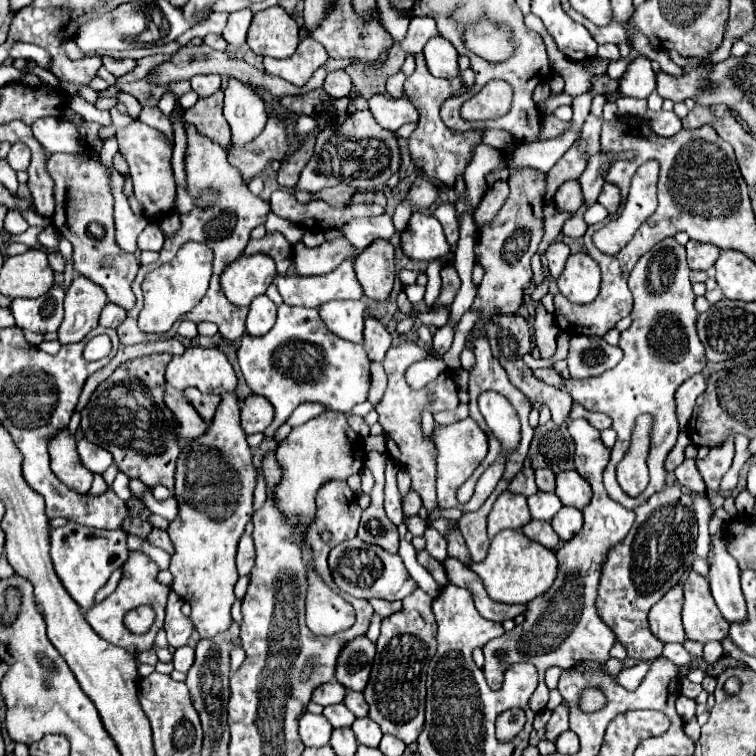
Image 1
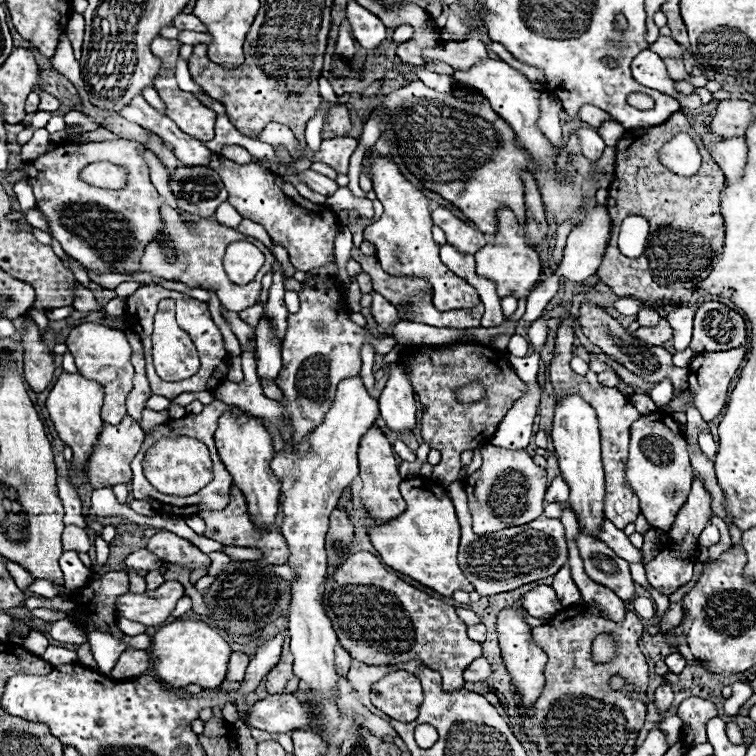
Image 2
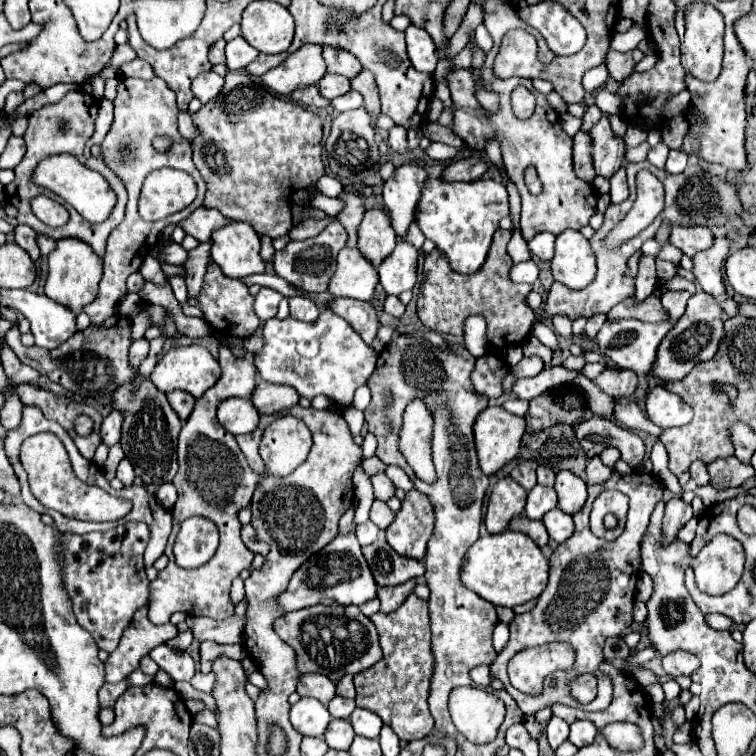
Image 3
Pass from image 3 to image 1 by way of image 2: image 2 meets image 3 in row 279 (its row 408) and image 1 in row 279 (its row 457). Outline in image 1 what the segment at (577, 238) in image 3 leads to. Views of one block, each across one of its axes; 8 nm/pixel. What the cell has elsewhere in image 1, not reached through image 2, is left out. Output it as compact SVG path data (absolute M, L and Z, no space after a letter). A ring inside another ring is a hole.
M584 252L570 254L562 274L558 276L560 292L576 304L588 304L600 290L600 268Z

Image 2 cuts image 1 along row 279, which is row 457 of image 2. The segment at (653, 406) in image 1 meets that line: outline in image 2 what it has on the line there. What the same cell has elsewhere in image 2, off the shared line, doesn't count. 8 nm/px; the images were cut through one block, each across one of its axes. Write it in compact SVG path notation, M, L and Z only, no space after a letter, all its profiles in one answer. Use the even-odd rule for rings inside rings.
M652 412L642 416L630 426L630 456L626 464L626 484L640 498L640 510L650 526L664 532L674 524L676 512L688 498L694 470L690 466L688 444L680 434L680 428L664 412Z

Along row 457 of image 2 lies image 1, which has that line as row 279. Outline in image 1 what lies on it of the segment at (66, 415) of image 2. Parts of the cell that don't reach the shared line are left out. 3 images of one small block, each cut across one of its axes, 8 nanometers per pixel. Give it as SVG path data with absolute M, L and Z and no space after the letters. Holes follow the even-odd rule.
M76 276L64 300L66 314L58 328L60 344L80 342L90 330L94 330L106 302L106 292L98 284L92 284L84 276Z

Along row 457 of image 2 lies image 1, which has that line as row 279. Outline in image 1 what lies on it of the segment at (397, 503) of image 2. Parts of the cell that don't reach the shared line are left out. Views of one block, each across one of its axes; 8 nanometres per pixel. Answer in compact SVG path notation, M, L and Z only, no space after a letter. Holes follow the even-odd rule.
M374 240L356 256L354 268L364 294L376 302L386 300L396 278L394 246L388 240Z

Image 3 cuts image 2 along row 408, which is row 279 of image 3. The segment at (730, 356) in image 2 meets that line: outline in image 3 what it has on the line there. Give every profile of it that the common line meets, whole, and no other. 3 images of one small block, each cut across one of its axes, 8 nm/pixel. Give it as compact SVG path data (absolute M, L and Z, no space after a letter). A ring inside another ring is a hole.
M718 238L710 250L704 250L692 258L698 286L716 298L724 296L724 282L720 270L724 266L726 256L728 256L728 240Z

